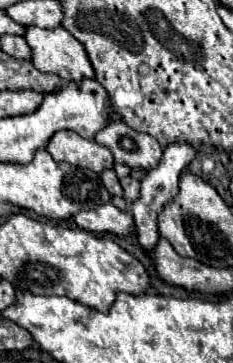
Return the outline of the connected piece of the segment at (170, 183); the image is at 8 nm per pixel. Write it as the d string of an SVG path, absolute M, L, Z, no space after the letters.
M171 144L165 148L163 158L159 162L159 166L155 166L153 170L149 170L145 174L145 178L141 180L141 196L139 200L135 200L131 204L131 212L135 216L135 230L137 230L137 242L139 246L147 252L151 252L159 240L159 230L157 230L157 216L163 210L165 204L169 204L177 194L179 194L179 176L181 172L187 168L187 164L195 158L197 150L191 144Z

